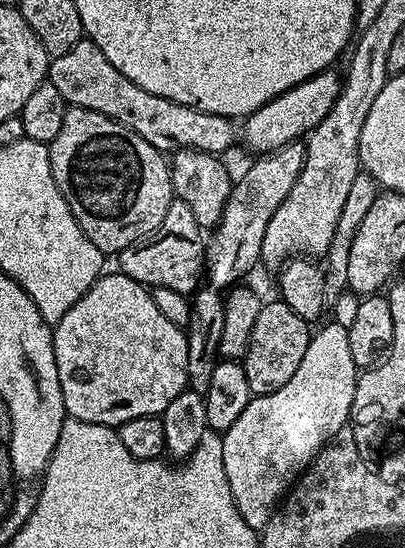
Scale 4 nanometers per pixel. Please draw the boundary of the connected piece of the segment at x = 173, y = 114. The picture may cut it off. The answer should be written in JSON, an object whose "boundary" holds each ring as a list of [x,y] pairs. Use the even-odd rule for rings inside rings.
{"boundary":[[[87,38],[66,50],[66,54],[51,57],[46,80],[57,88],[58,94],[62,94],[65,104],[106,114],[106,118],[134,130],[134,134],[146,138],[150,146],[165,154],[177,152],[179,148],[224,154],[232,139],[238,136],[229,117],[194,110],[170,98],[150,94],[150,90],[142,90],[138,82],[130,82],[130,78],[126,78],[122,70],[117,70],[114,62],[110,62],[110,58],[106,58],[106,54]]]}

